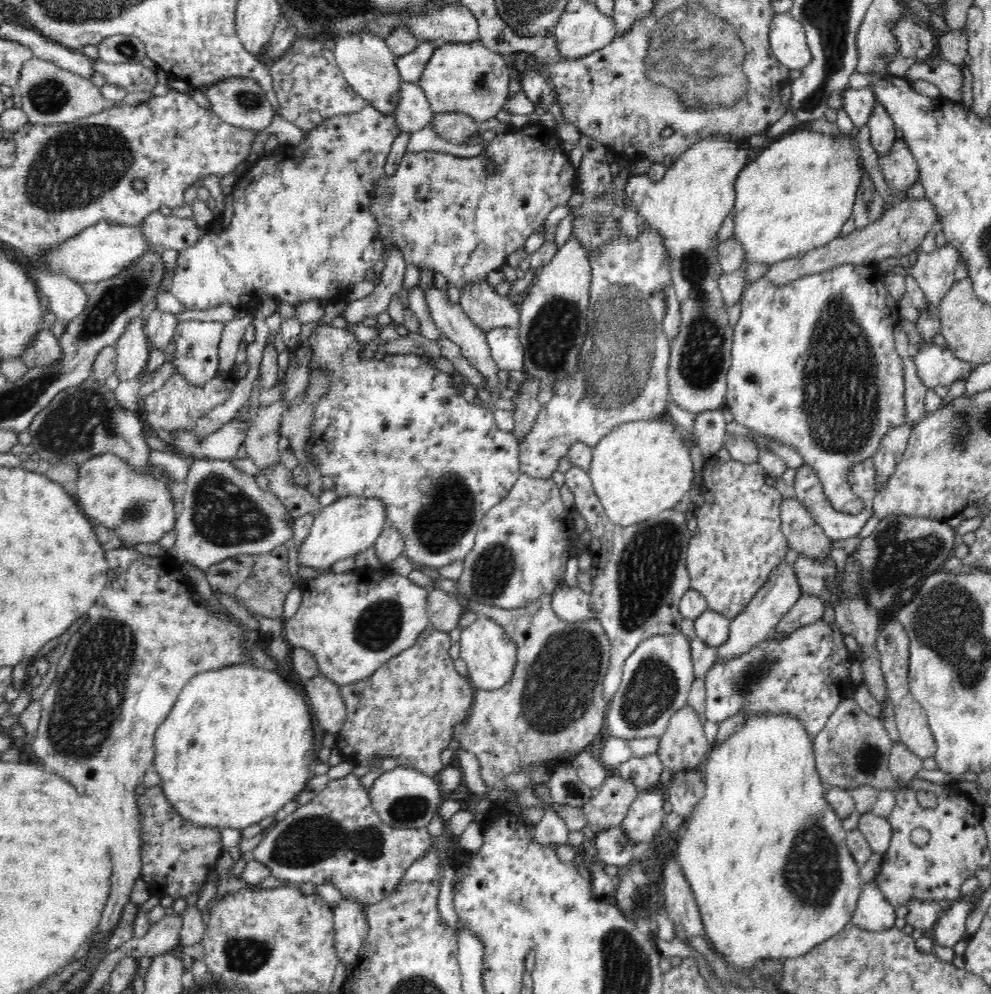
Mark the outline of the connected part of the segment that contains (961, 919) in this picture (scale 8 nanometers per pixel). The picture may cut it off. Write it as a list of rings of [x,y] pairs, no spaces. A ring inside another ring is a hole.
[[[974,896],[955,900],[949,909],[942,912],[934,928],[934,942],[953,947],[965,937],[966,918],[974,911]]]

